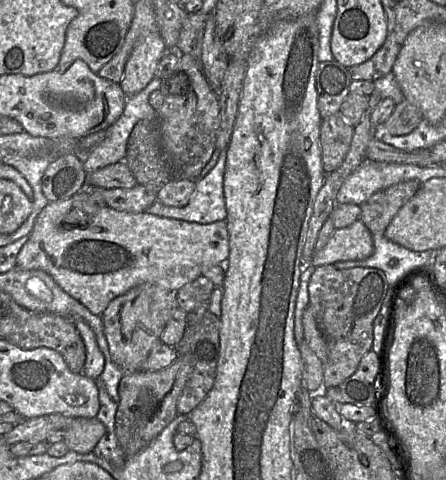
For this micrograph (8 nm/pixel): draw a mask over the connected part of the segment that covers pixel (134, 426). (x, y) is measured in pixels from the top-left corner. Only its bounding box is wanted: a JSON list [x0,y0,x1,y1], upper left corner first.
[115,355,192,458]

